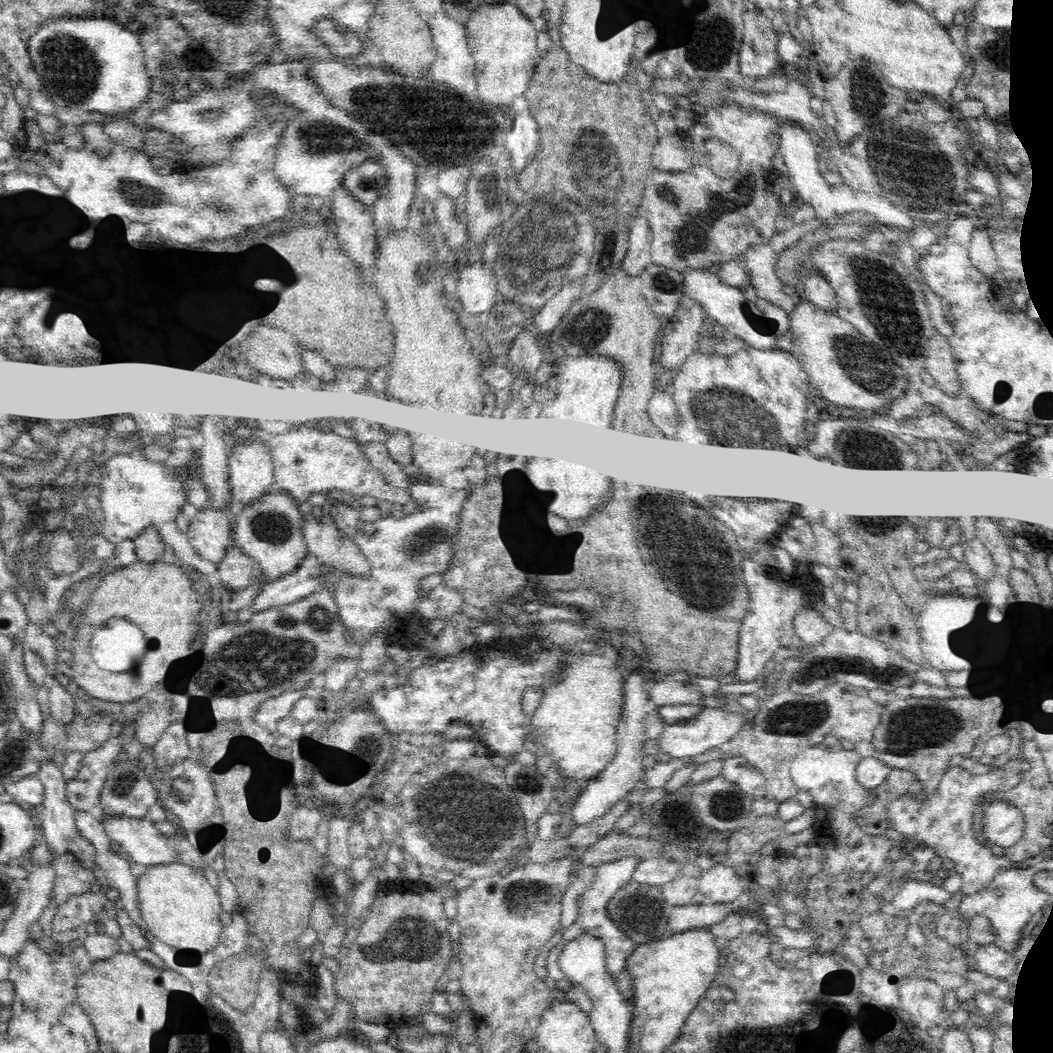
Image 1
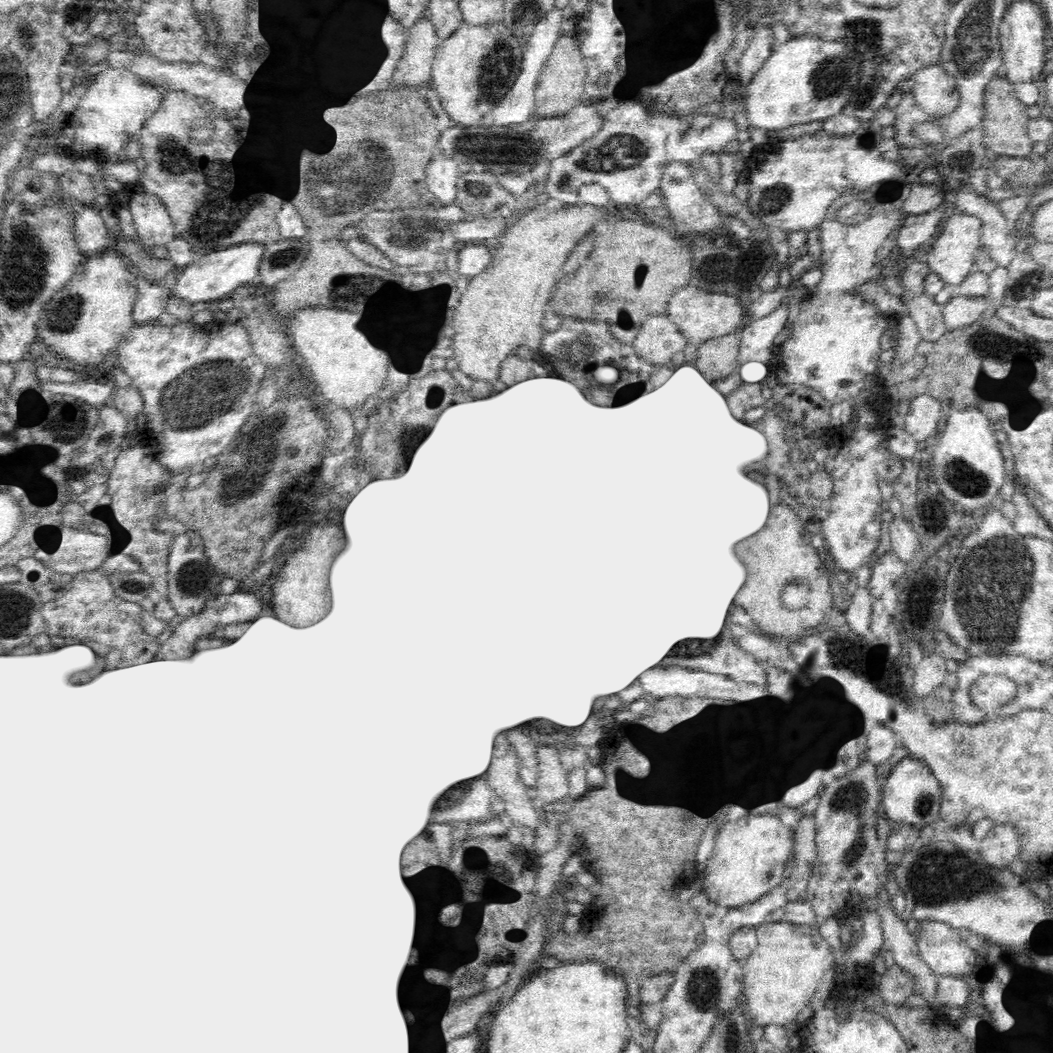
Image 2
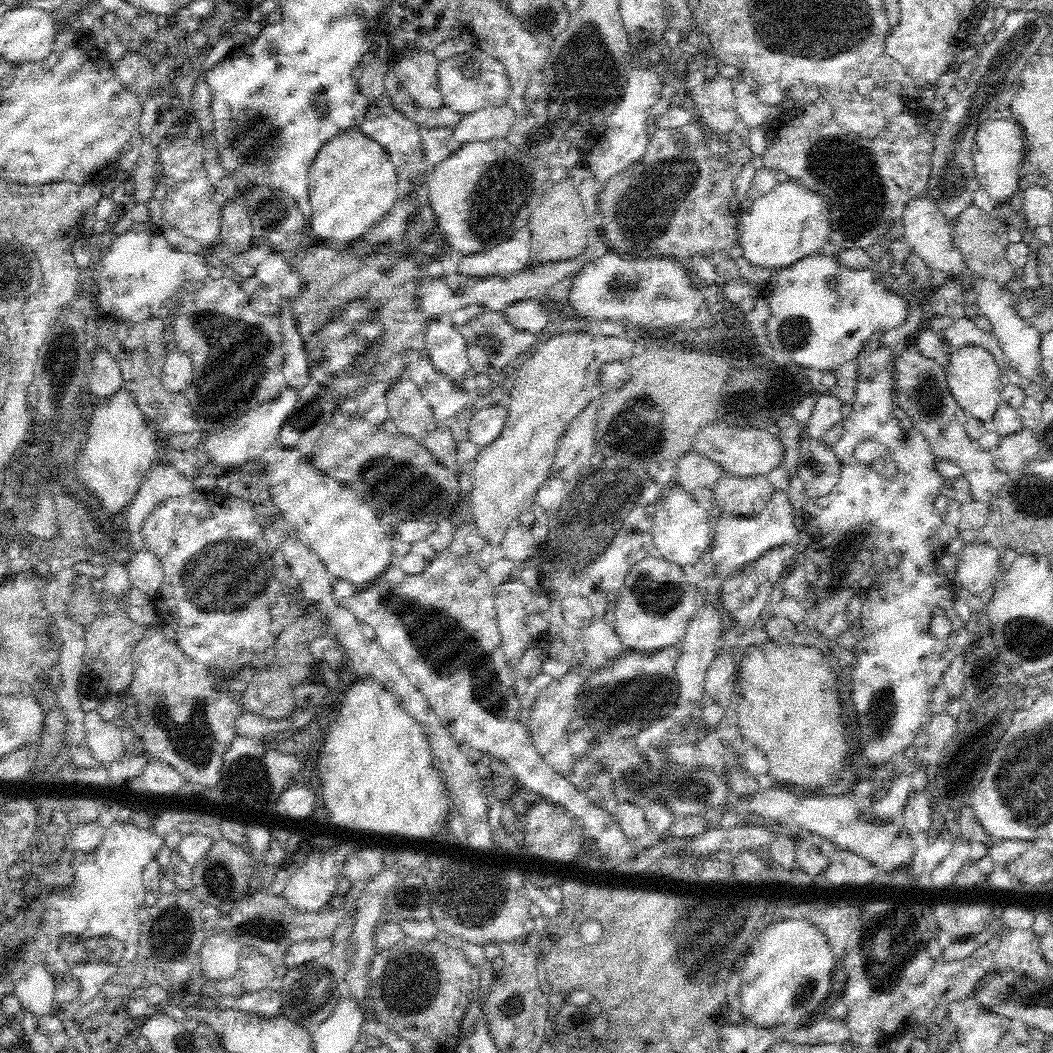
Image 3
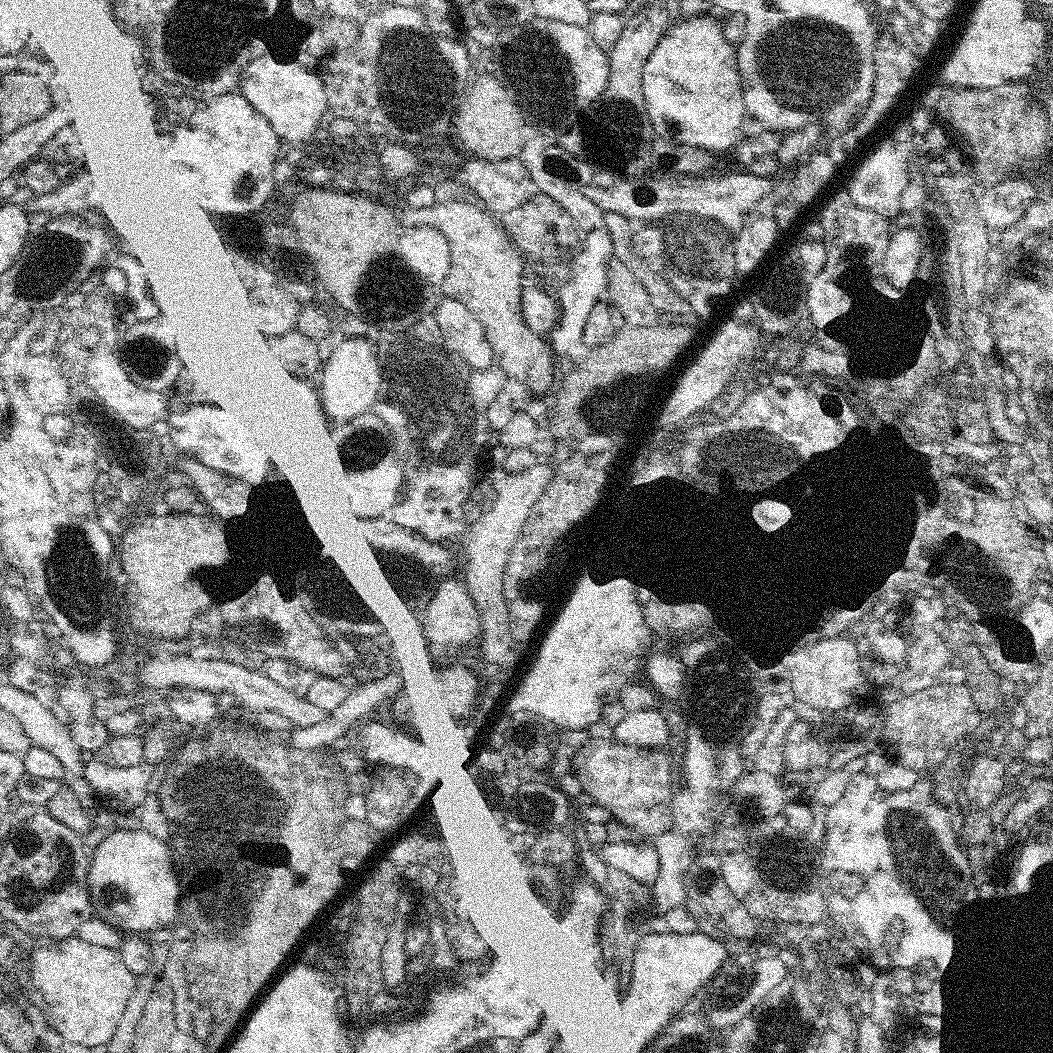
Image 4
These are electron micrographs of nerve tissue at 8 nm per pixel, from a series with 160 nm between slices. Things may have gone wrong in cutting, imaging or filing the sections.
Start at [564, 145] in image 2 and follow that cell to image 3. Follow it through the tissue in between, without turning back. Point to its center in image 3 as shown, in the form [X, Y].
[447, 293]

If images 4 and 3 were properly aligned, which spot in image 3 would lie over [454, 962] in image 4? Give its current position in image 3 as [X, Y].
[436, 1039]

